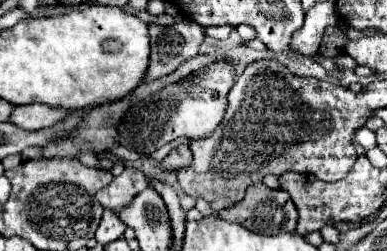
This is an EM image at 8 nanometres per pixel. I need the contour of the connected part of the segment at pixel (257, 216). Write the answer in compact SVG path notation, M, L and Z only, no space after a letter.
M258 181L246 189L246 197L234 209L222 211L222 219L242 223L260 235L276 235L296 229L298 211L286 191L274 191Z

